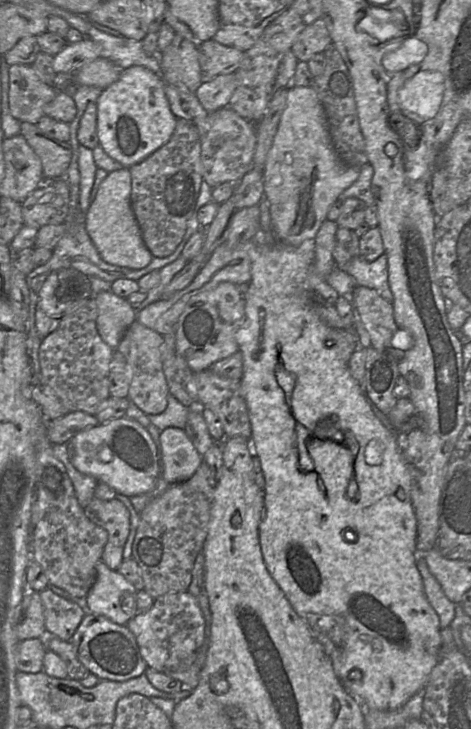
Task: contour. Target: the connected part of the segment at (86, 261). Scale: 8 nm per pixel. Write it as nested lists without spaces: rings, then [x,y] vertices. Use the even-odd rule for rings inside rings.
[[[83,114],[76,115],[74,119],[69,123],[70,127],[70,145],[71,145],[71,152],[72,152],[72,158],[70,161],[70,166],[66,170],[65,174],[61,177],[55,178],[55,179],[64,179],[69,186],[70,190],[70,202],[69,202],[69,208],[68,208],[68,215],[67,220],[65,223],[66,226],[66,233],[65,235],[60,239],[60,241],[55,246],[51,258],[43,265],[35,267],[26,277],[26,283],[29,288],[29,296],[30,296],[30,304],[29,304],[29,315],[26,320],[26,333],[27,333],[27,353],[29,357],[31,358],[31,387],[34,385],[40,384],[40,364],[39,364],[39,349],[41,345],[42,338],[39,336],[36,328],[35,323],[35,316],[36,316],[36,308],[37,303],[39,300],[39,293],[40,290],[46,280],[46,278],[55,271],[65,269],[65,268],[74,268],[78,271],[84,273],[87,276],[95,276],[98,277],[104,281],[107,282],[114,282],[117,279],[129,279],[138,281],[141,277],[148,274],[149,272],[153,270],[160,270],[164,266],[172,263],[175,259],[177,259],[186,242],[188,239],[198,230],[200,230],[202,227],[200,226],[198,220],[197,220],[197,211],[205,204],[209,203],[212,199],[211,197],[211,190],[212,188],[203,180],[201,183],[201,188],[199,189],[199,195],[197,197],[197,201],[193,210],[193,213],[190,217],[190,219],[187,221],[187,229],[186,233],[180,242],[180,244],[176,247],[174,252],[164,258],[156,258],[153,257],[151,262],[144,268],[139,270],[133,270],[125,267],[118,267],[111,264],[106,263],[101,256],[99,255],[96,247],[94,246],[93,242],[91,241],[91,238],[89,237],[85,226],[84,226],[84,220],[85,216],[83,215],[80,203],[79,203],[79,195],[80,195],[80,172],[78,167],[78,157],[79,157],[79,146],[80,143],[77,139],[77,131],[79,128],[79,122],[81,120]]]

